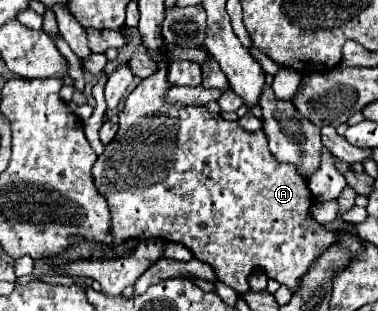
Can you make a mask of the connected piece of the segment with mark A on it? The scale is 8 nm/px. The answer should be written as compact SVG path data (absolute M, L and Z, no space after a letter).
M159 64L159 70L127 96L125 106L119 112L119 132L93 164L91 174L95 188L109 204L109 234L113 238L113 246L99 244L99 248L109 252L125 240L147 238L181 242L197 260L211 264L217 278L239 294L249 290L247 276L253 268L263 268L269 278L275 278L294 292L313 258L335 242L333 232L323 230L321 224L309 216L313 196L307 182L297 174L295 166L273 158L261 128L247 132L237 122L211 114L203 106L165 106L165 102L161 102L165 88L169 88L167 64Z

